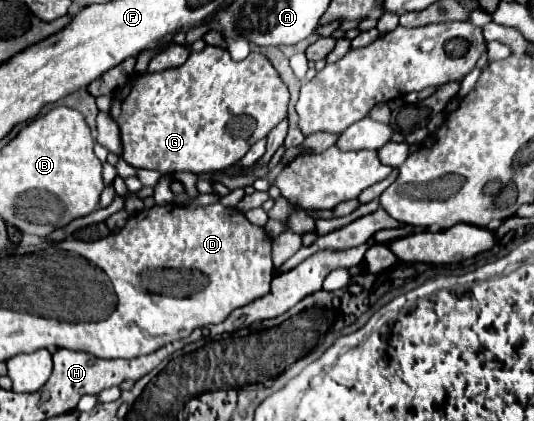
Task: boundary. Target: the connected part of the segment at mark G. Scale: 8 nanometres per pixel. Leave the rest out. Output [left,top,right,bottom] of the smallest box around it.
[111,46,289,172]

